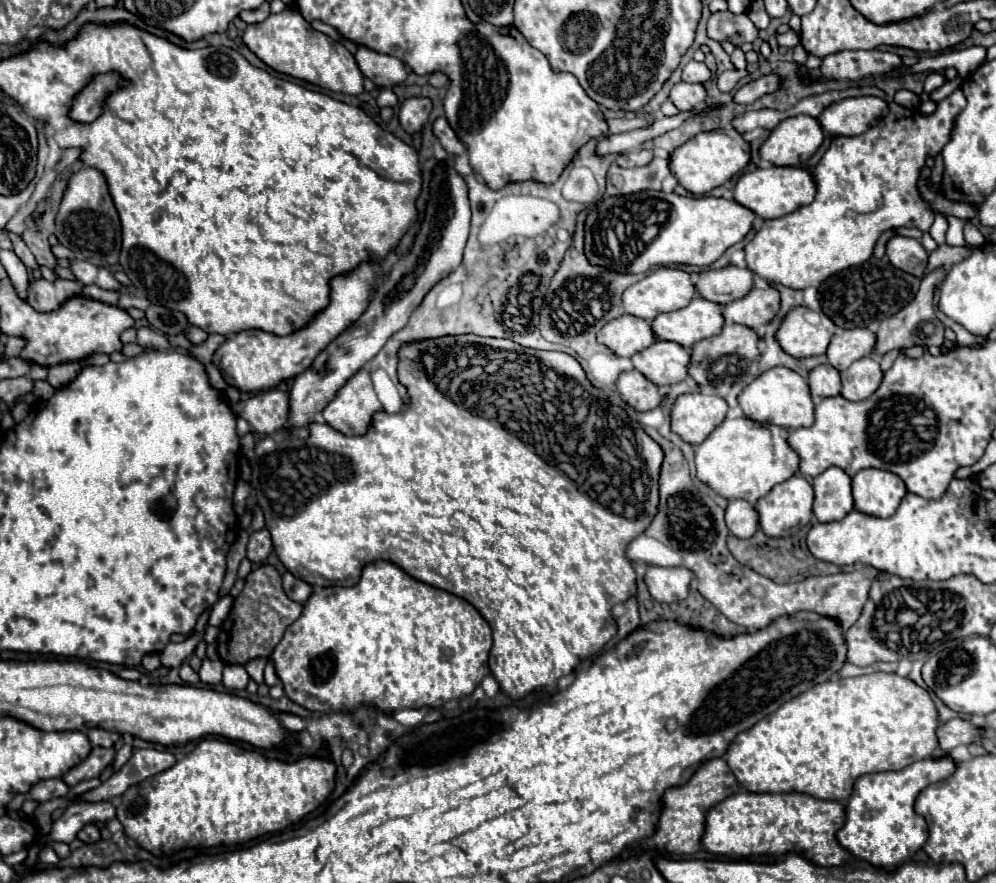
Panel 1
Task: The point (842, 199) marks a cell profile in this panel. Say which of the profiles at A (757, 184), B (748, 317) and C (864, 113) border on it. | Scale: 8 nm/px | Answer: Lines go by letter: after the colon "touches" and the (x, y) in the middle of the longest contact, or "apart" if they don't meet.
A: touches (799, 206)
B: touches (768, 282)
C: touches (866, 129)

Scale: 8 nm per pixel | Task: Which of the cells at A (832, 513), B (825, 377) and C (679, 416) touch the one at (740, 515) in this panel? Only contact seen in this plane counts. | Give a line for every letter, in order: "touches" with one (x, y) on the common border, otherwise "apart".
A: apart
B: apart
C: apart

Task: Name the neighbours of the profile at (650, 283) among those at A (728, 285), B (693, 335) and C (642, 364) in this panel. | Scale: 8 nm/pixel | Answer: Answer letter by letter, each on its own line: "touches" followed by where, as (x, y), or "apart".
A: touches (694, 287)
B: touches (673, 310)
C: apart

